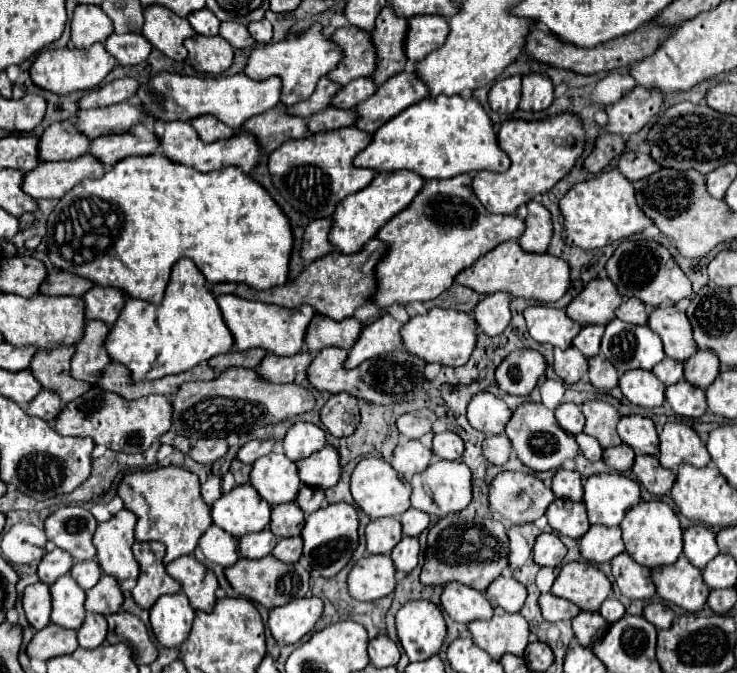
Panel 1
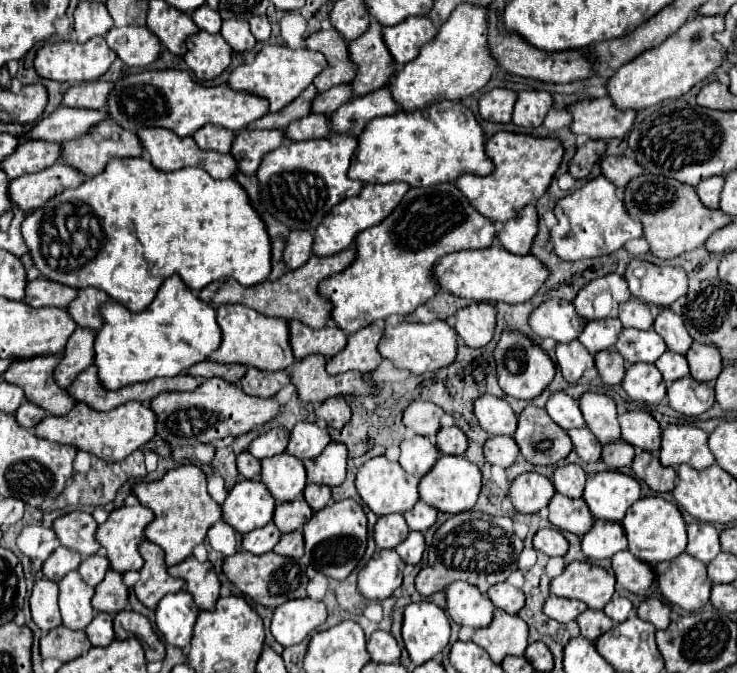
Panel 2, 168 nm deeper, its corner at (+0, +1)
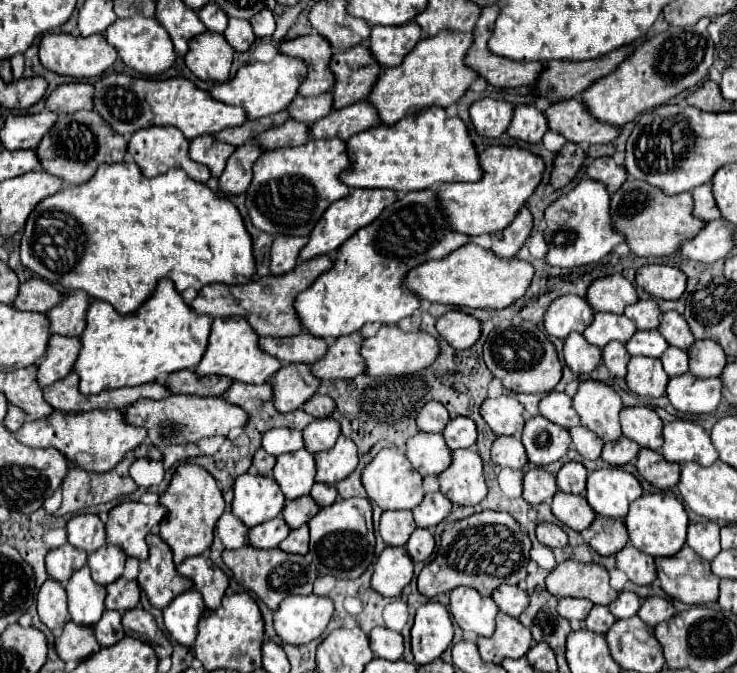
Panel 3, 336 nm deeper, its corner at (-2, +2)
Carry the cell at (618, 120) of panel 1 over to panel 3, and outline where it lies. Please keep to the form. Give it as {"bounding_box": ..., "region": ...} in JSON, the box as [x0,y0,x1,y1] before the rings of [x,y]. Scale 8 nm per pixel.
{"bounding_box":[544,100,618,146],"region":[[[580,100],[550,104],[548,110],[544,110],[544,116],[550,130],[578,146],[608,144],[618,136],[616,128],[604,126],[602,122],[596,122],[592,116],[588,116]]]}

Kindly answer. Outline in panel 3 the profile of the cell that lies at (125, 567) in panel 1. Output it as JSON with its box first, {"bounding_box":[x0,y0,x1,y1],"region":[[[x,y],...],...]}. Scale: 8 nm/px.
{"bounding_box":[106,502,166,560],"region":[[[122,502],[108,514],[106,540],[110,544],[122,546],[128,556],[144,560],[148,558],[148,546],[144,538],[164,520],[164,516],[166,508],[162,504],[146,506],[142,502]]]}

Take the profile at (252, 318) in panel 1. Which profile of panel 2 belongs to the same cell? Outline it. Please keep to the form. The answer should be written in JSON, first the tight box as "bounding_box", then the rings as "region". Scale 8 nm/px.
{"bounding_box":[210,303,294,371],"region":[[[226,303],[216,309],[216,319],[222,329],[222,343],[210,361],[218,363],[246,363],[250,367],[278,371],[288,369],[294,363],[294,353],[290,347],[290,321],[282,317],[262,315],[246,305]]]}

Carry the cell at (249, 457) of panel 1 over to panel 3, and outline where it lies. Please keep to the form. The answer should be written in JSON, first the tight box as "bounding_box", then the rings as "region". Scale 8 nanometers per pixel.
{"bounding_box":[262,428,304,456],"region":[[[274,428],[274,430],[266,432],[266,436],[262,438],[262,448],[272,456],[280,456],[280,454],[296,452],[296,450],[304,448],[304,438],[302,438],[302,432],[298,432],[298,430]]]}

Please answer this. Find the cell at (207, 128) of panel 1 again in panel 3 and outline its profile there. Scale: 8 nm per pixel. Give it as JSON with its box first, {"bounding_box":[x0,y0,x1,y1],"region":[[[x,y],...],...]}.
{"bounding_box":[190,136,236,178],"region":[[[200,136],[190,142],[190,158],[210,170],[214,178],[218,178],[226,166],[228,156],[236,148],[232,144],[216,142],[212,136]]]}

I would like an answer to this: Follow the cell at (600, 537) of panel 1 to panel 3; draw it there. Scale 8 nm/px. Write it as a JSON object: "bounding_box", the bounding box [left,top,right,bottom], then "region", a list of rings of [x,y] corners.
{"bounding_box":[590,516,628,556],"region":[[[598,516],[596,522],[592,522],[590,530],[592,530],[590,546],[600,556],[612,556],[628,544],[628,532],[626,532],[624,518]]]}

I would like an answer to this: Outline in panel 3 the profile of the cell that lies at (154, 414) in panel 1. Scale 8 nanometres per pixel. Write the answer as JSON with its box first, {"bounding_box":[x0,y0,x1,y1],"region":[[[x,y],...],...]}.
{"bounding_box":[16,410,144,474],"region":[[[54,410],[46,418],[24,422],[24,426],[16,432],[16,440],[30,448],[56,448],[78,468],[104,474],[110,472],[126,452],[134,450],[144,440],[144,430],[132,430],[132,426],[124,426],[120,418],[122,414],[118,410],[90,410],[76,414]]]}

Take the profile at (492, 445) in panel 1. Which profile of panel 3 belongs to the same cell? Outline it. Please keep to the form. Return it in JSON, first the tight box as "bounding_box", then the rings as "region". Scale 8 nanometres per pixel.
{"bounding_box":[492,436,528,470],"region":[[[498,436],[492,446],[492,460],[502,468],[512,470],[520,470],[528,462],[526,450],[516,436]]]}

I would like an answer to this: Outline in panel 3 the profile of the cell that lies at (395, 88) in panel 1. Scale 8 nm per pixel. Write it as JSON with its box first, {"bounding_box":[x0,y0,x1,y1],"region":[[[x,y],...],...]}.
{"bounding_box":[310,100,378,142],"region":[[[366,100],[346,106],[342,110],[332,110],[328,116],[320,118],[310,126],[310,138],[340,138],[348,142],[350,136],[378,126],[378,114]]]}

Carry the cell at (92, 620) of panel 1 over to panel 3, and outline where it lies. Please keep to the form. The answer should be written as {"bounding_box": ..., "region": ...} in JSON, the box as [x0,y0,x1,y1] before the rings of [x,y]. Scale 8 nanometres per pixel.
{"bounding_box":[94,610,124,646],"region":[[[106,610],[100,618],[100,622],[94,626],[94,632],[96,632],[96,638],[100,642],[100,646],[112,646],[116,644],[118,640],[124,638],[124,630],[122,630],[122,624],[120,624],[120,612],[116,610]]]}

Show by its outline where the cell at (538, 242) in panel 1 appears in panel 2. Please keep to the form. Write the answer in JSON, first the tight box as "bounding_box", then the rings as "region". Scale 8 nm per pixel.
{"bounding_box":[498,203,538,255],"region":[[[528,203],[522,211],[518,211],[514,219],[506,221],[498,231],[502,247],[514,255],[528,255],[536,235],[538,235],[538,213],[534,203]]]}

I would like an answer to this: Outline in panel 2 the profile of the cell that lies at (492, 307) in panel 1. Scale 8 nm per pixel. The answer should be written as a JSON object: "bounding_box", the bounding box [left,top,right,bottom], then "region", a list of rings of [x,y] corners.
{"bounding_box":[456,303,496,347],"region":[[[474,303],[456,311],[456,333],[468,347],[484,347],[496,329],[496,307],[492,303]]]}

